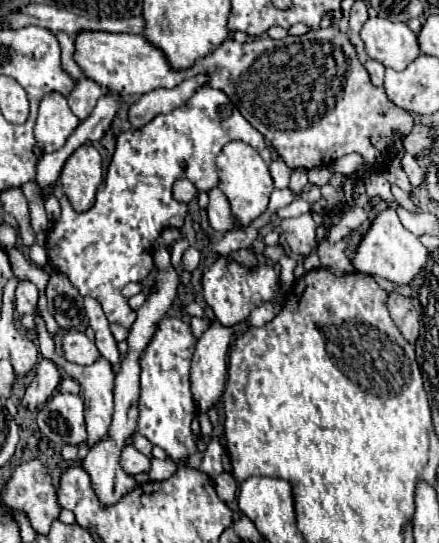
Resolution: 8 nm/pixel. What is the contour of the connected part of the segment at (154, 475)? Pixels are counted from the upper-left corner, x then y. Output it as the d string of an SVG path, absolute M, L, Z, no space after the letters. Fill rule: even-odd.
M153 459L153 461L151 461L151 471L149 471L147 475L135 475L135 479L137 479L139 483L145 483L145 481L165 481L165 479L169 479L179 467L181 467L181 461L171 461L171 459L159 461L159 459Z

